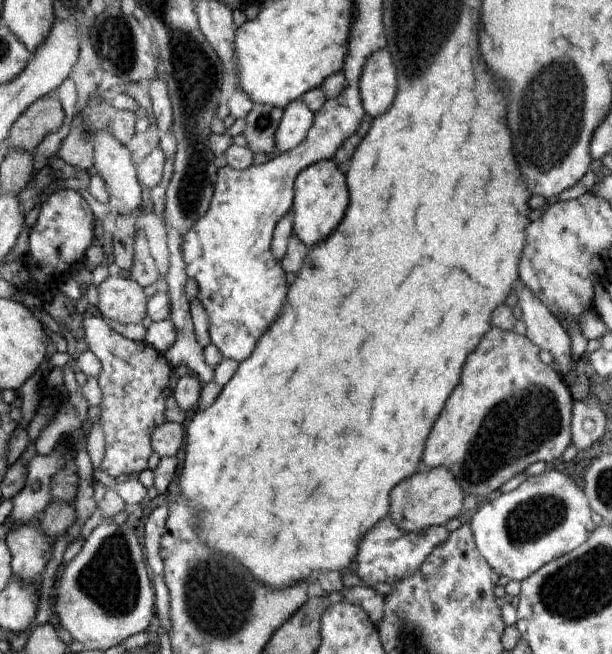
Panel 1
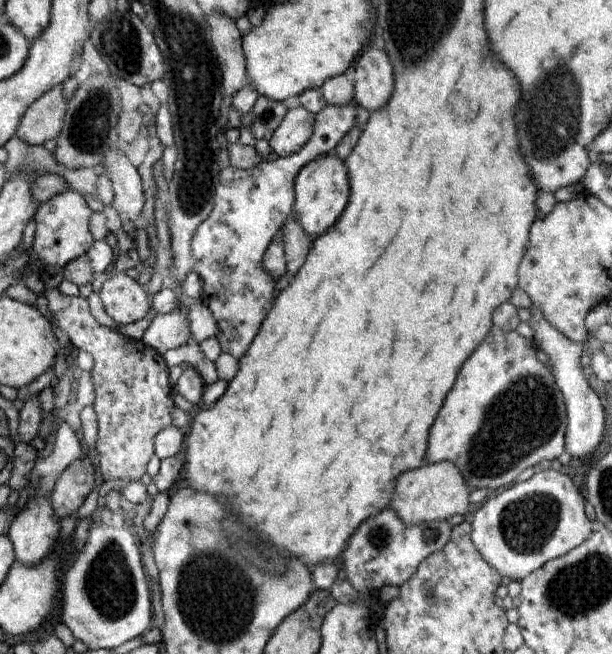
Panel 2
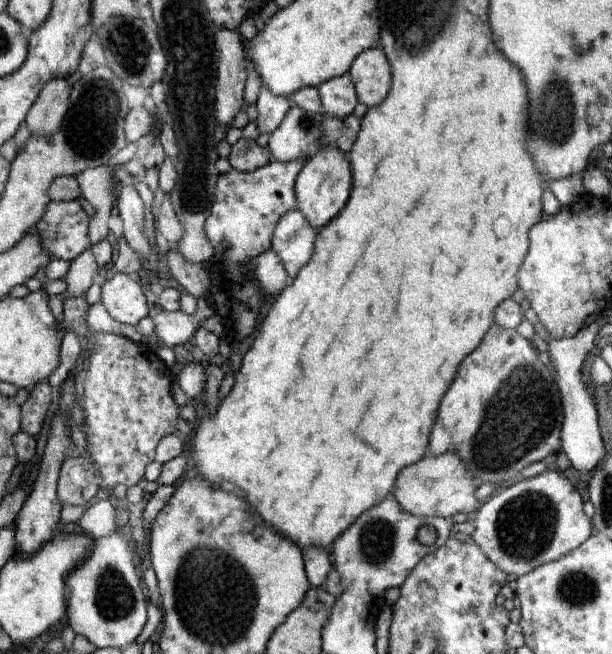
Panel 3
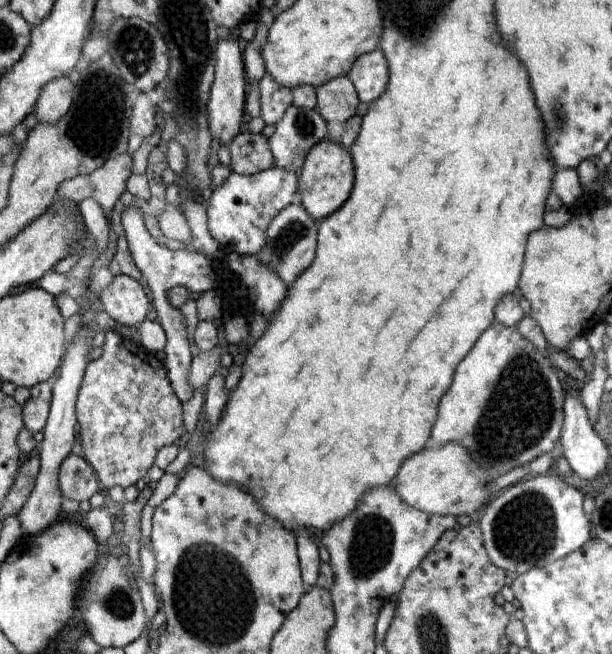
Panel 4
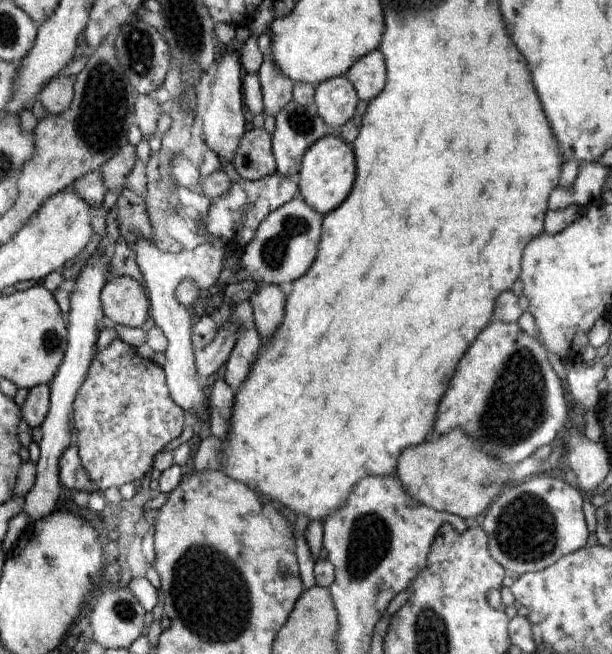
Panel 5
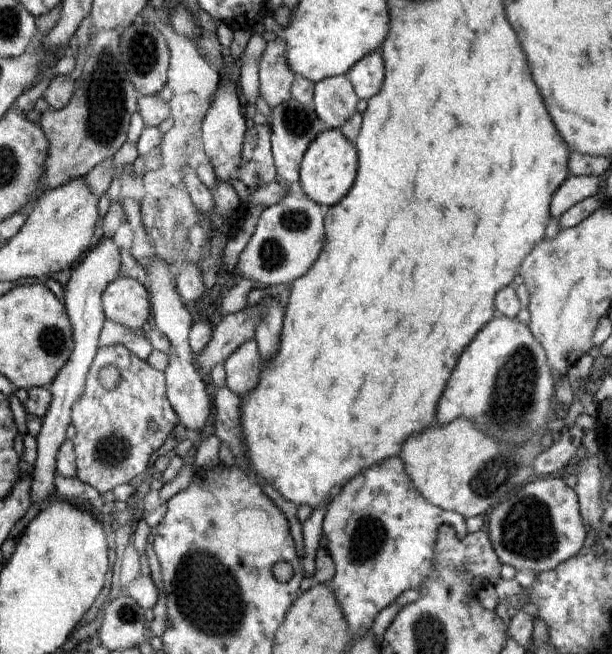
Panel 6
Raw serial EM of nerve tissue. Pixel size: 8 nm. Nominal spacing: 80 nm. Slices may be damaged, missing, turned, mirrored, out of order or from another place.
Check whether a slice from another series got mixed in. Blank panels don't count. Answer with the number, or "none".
none

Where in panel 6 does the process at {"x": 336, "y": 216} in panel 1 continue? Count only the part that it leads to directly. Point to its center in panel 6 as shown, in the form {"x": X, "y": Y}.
{"x": 328, "y": 171}

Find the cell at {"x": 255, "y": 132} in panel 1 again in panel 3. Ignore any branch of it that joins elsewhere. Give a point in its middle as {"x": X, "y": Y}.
{"x": 272, "y": 109}

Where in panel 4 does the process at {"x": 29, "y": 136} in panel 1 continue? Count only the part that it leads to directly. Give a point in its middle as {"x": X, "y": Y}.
{"x": 55, "y": 100}

